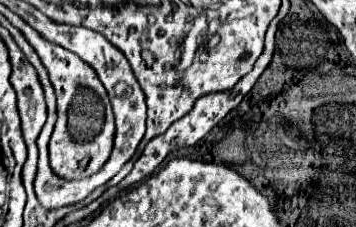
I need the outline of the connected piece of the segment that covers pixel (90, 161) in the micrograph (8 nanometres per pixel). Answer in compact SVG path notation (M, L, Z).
M47 39L41 41L41 53L37 53L41 63L49 73L49 81L57 95L57 123L49 143L49 157L53 161L73 161L73 165L65 165L65 173L57 173L63 179L83 179L97 173L109 153L113 149L113 109L109 103L109 95L101 85L97 73L81 61L75 53L49 43Z

